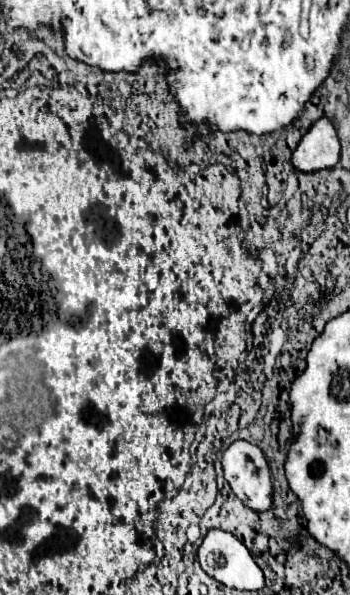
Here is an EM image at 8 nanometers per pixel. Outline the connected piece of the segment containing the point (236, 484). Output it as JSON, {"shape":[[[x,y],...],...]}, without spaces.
{"shape":[[[237,440],[223,454],[223,472],[233,494],[251,510],[271,508],[271,472],[263,452],[251,442]]]}

